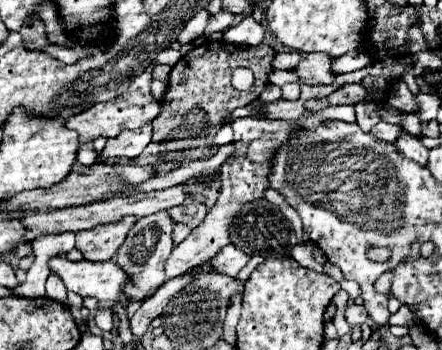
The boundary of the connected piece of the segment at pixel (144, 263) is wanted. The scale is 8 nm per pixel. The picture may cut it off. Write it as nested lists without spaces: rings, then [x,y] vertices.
[[[157,211],[153,215],[141,217],[129,231],[125,243],[119,247],[115,261],[127,273],[131,273],[133,283],[127,285],[127,299],[145,299],[151,293],[155,293],[155,287],[159,287],[165,281],[165,261],[171,255],[173,249],[173,229],[175,221],[169,217],[167,211]]]

